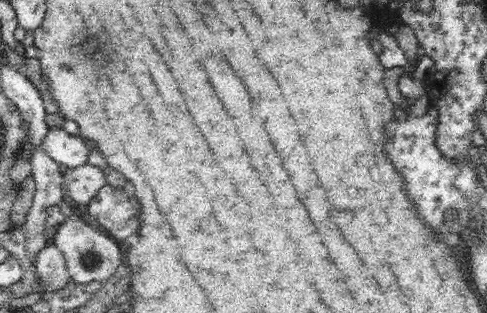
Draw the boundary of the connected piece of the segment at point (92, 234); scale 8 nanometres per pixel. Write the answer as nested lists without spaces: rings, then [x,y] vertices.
[[[76,211],[64,216],[63,220],[57,224],[50,243],[60,250],[65,259],[69,277],[76,284],[87,284],[92,281],[104,283],[116,273],[124,259],[122,244],[108,233],[92,228]]]

